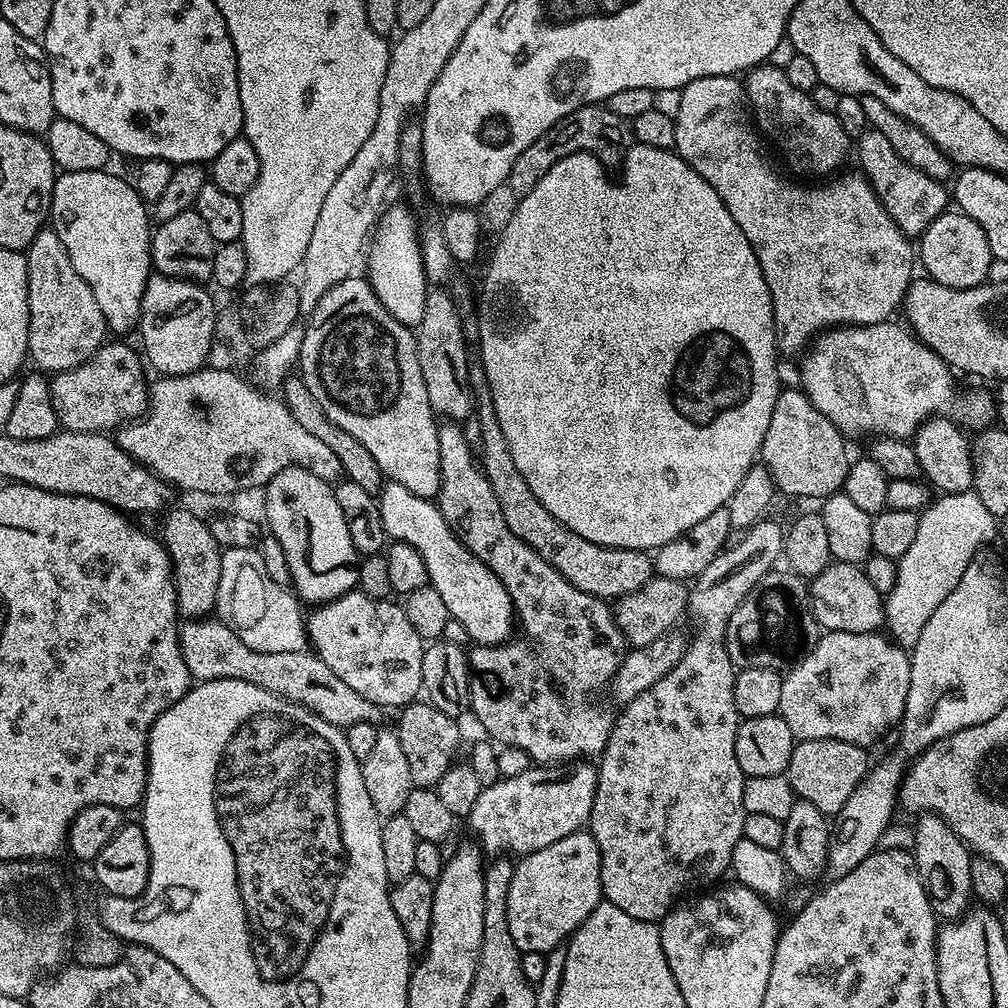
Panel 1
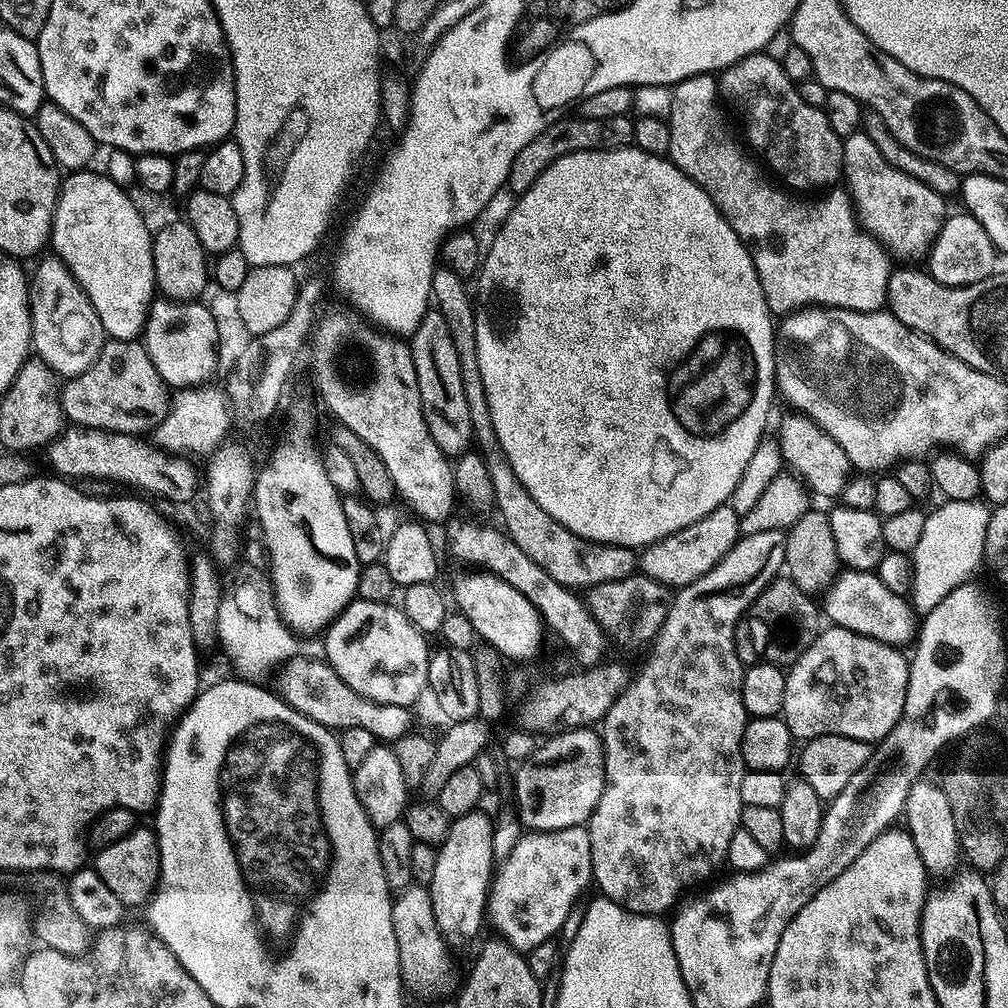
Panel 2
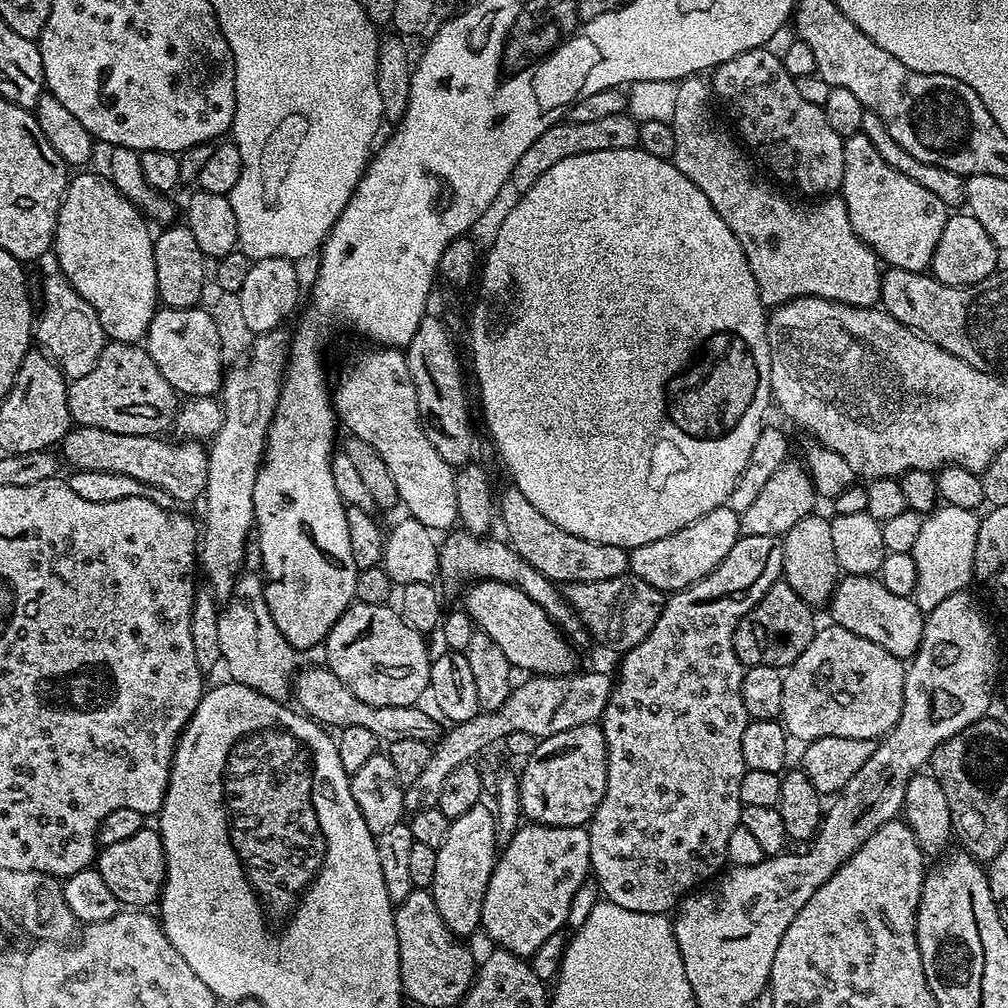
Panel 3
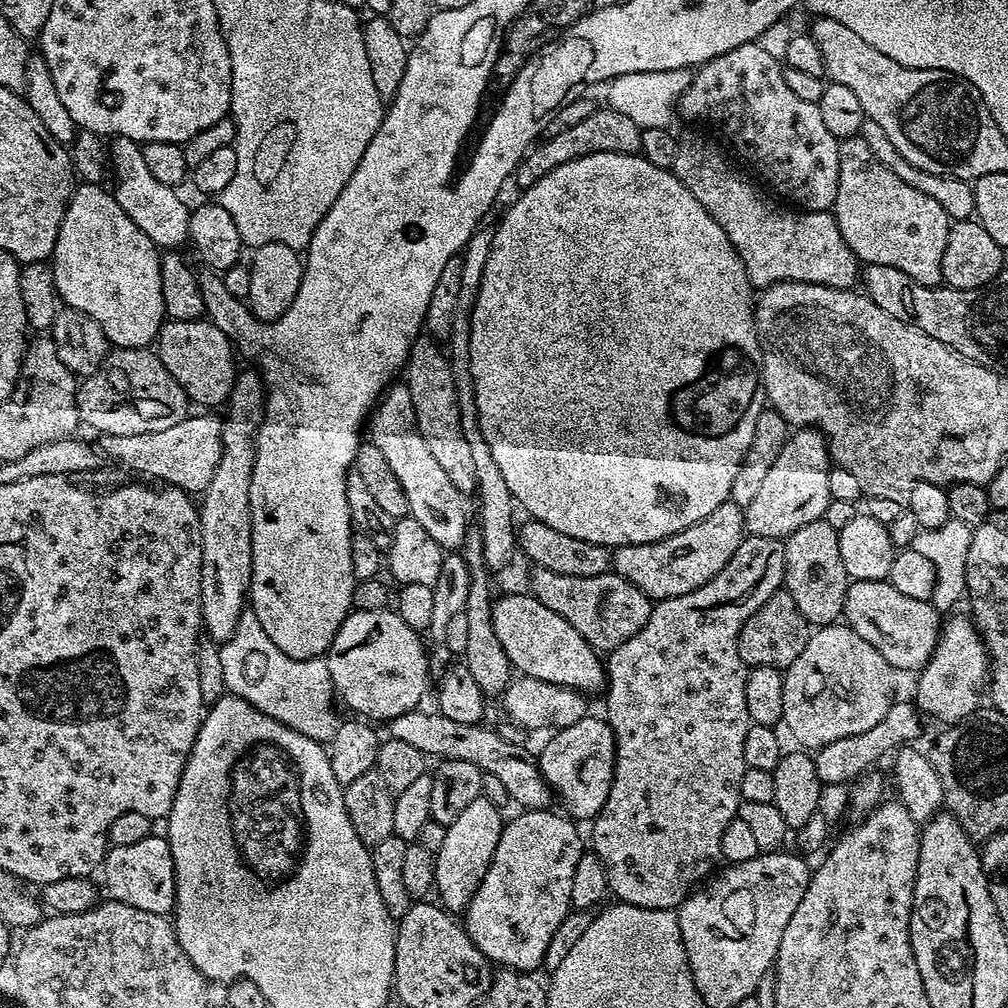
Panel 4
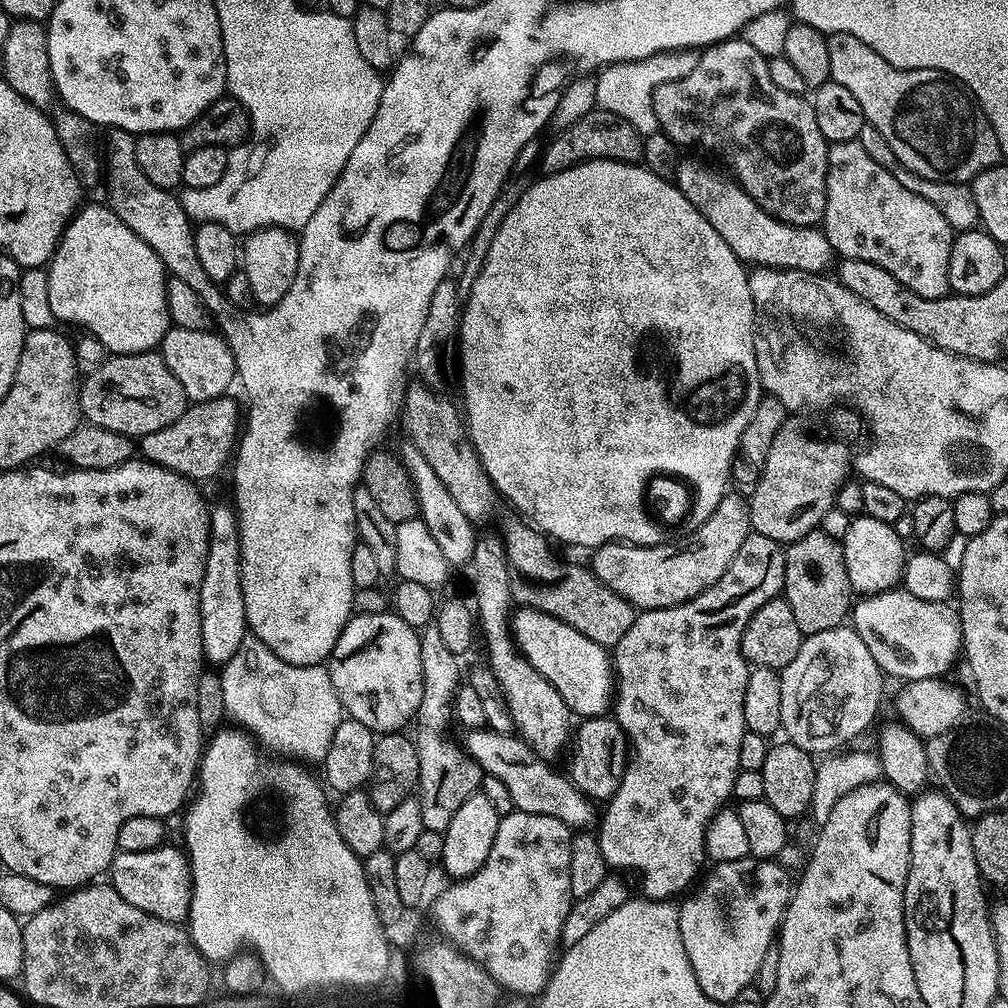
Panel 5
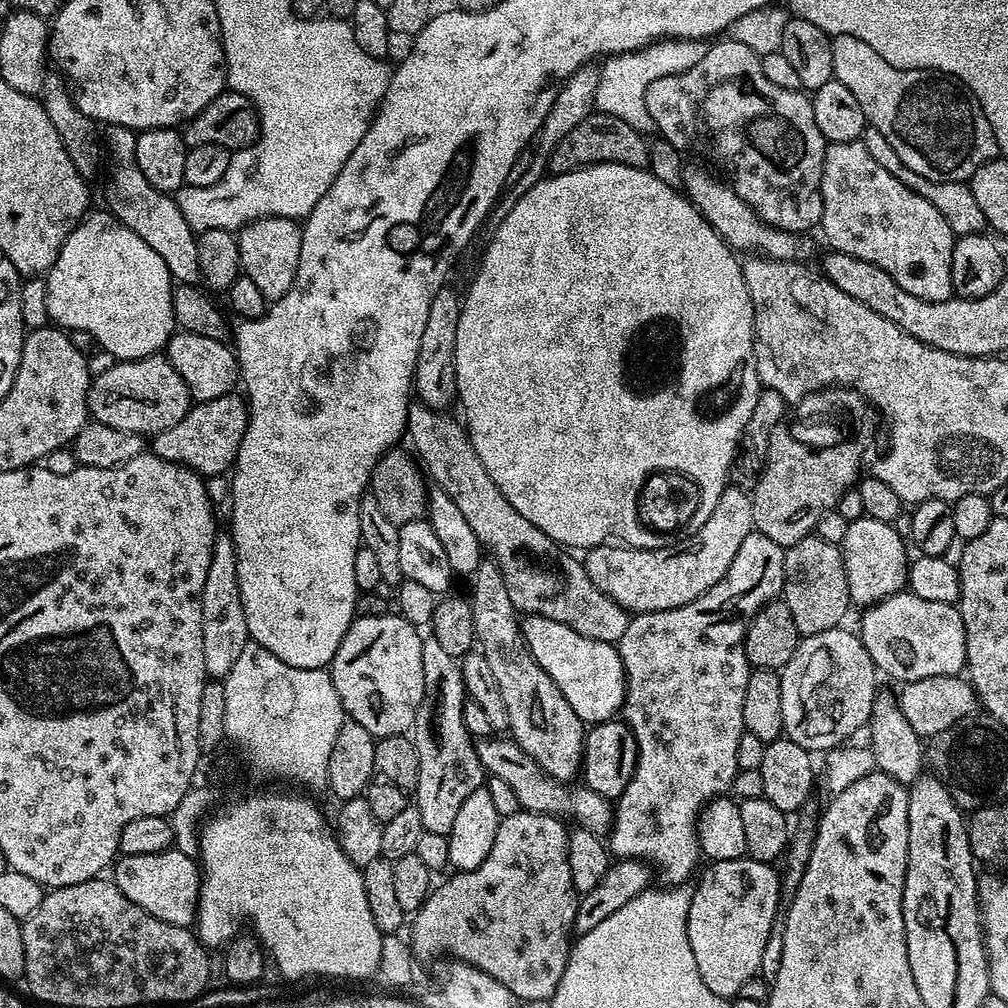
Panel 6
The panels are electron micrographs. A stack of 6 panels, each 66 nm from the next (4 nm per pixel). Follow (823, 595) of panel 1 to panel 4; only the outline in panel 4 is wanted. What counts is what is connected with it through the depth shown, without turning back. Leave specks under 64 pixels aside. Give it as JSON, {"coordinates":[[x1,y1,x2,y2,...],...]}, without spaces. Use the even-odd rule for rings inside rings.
{"coordinates":[[852,580,848,585,843,619,849,628,855,630,858,638,866,638,866,642,870,642,870,646,874,646,874,650,878,650,878,654,886,658,890,667,901,673,915,673,923,668,924,663,932,656,936,643,940,641,942,616,936,607,927,600,910,598,909,595,902,594,888,580]]}

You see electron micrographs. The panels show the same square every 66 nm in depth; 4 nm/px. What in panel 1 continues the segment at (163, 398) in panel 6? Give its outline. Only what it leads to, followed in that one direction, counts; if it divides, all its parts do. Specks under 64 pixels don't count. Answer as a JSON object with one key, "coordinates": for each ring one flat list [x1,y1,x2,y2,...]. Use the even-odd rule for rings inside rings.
{"coordinates":[[105,342,86,363,55,373,48,389,59,427,70,432,107,433,141,417,150,404,150,384,144,381,145,365,136,352,128,344]]}

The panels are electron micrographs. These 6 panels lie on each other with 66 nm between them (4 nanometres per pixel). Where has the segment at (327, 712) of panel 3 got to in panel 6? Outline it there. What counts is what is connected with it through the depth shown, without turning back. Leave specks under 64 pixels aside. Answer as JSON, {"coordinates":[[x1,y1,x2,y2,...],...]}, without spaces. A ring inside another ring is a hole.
{"coordinates":[[480,738,475,741,476,753,482,762,485,773,494,778,504,779,510,786,510,790,514,790,514,798,518,798,521,809,525,812,541,812,543,816,559,817,560,812,569,812,576,819,575,823,581,828,585,828,587,832,592,832,601,838,607,837,611,827,614,815,613,801,607,800,602,794,598,794,594,790,577,786,577,788,569,787,567,783,555,780,550,774,546,774,542,770,542,766,538,766,538,762,534,762,534,758,530,758,530,754,526,754,526,750,522,750,511,738,505,740,496,740,497,738]]}

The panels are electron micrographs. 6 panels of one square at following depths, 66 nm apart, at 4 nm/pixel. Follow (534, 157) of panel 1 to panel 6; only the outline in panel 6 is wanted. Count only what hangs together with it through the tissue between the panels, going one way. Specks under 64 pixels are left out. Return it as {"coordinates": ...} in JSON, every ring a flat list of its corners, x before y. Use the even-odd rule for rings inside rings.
{"coordinates":[[593,110,558,142,554,152,546,159,547,171,552,174,572,172,590,164,621,164,631,168,647,169,648,146,649,141,645,133,634,130,634,126,622,122,622,118,614,118,605,112]]}

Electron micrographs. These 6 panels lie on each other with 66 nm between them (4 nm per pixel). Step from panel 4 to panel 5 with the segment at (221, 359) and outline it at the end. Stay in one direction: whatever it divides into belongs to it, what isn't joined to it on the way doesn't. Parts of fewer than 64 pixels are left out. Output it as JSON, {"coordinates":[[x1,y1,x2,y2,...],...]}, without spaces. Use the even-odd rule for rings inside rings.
{"coordinates":[[172,326,162,338,158,351,166,366,170,366,170,374,182,382,182,390,189,401,206,402,223,396,237,379,236,360,219,331,186,330]]}

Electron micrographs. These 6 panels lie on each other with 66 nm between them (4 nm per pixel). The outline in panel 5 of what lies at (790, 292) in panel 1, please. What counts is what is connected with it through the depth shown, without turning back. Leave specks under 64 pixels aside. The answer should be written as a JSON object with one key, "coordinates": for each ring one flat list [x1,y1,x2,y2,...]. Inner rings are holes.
{"coordinates":[[681,159,674,173,674,183,692,203,694,210,718,230,718,235,746,266,789,268,800,272,823,273,834,257,832,243,819,227,799,228,771,216,727,171,719,172,700,160]]}

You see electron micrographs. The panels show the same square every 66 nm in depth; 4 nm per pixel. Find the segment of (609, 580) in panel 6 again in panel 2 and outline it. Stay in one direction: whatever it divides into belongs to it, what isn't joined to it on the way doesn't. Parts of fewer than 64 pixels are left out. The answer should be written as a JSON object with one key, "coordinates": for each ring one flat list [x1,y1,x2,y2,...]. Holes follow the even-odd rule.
{"coordinates":[[731,503,718,506,706,514,706,518,698,518,698,522,649,544,639,553,639,571,669,590,679,590,687,584,698,582,702,574,710,574,710,570,722,562,722,558,740,539,740,517,734,514]]}

